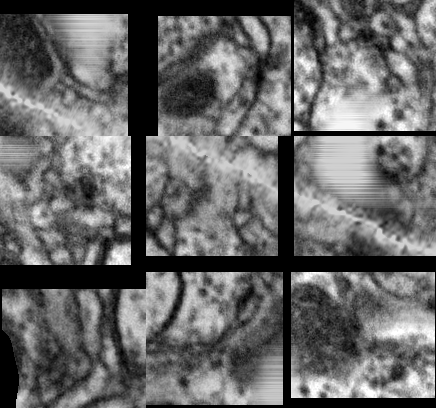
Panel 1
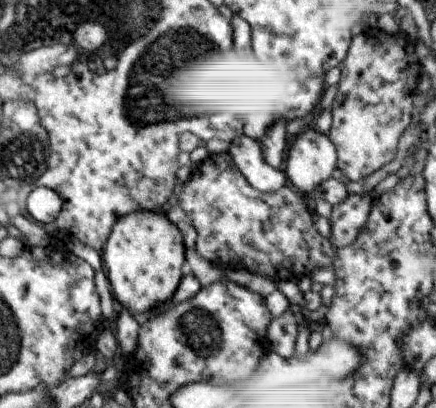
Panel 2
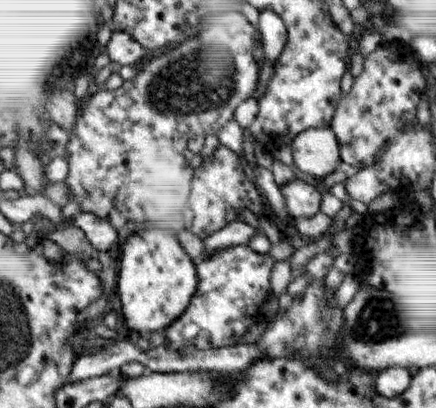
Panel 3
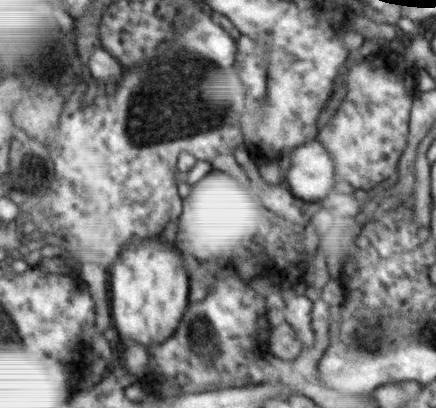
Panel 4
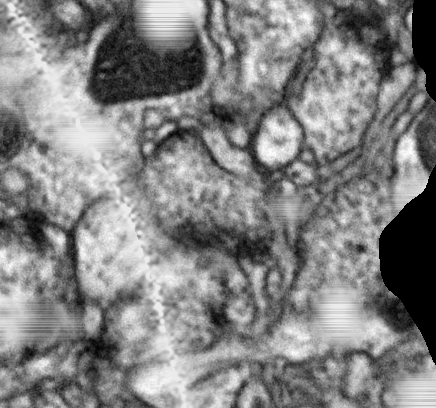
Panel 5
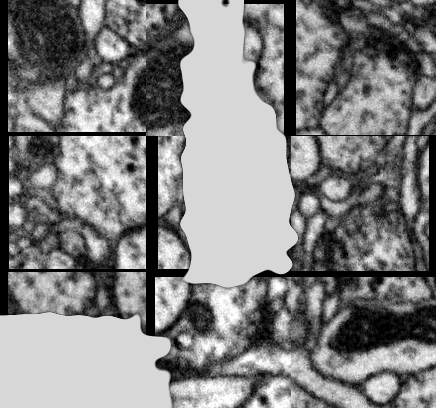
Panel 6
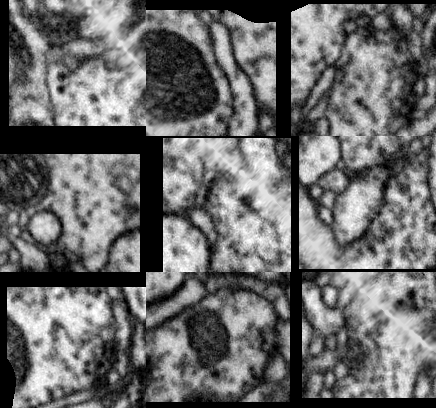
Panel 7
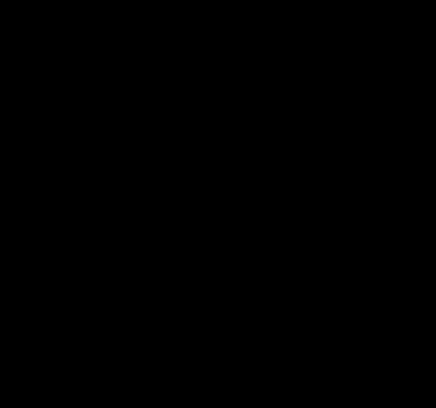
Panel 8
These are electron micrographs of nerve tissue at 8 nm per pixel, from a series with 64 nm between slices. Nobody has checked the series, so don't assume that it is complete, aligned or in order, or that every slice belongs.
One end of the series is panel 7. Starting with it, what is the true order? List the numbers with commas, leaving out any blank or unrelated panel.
7, 2, 5, 4, 6, 3, 1

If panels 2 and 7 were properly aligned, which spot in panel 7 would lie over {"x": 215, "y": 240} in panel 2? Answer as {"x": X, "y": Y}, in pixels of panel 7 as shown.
{"x": 237, "y": 247}

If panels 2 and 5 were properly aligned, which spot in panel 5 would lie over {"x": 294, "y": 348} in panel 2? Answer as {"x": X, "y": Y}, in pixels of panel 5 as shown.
{"x": 252, "y": 328}

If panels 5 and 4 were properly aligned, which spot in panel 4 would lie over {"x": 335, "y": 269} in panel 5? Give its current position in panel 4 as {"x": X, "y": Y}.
{"x": 380, "y": 299}

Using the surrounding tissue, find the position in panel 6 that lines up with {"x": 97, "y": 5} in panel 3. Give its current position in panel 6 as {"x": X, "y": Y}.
{"x": 85, "y": 7}

